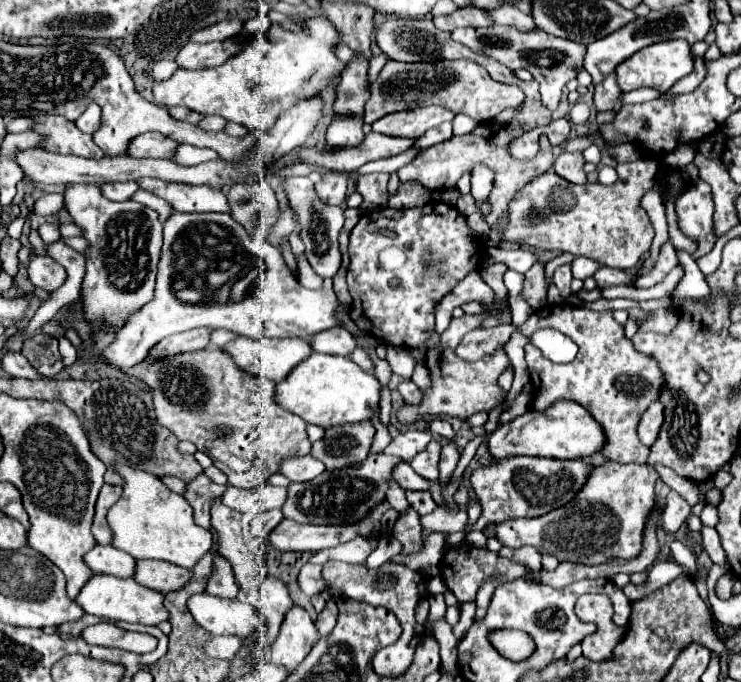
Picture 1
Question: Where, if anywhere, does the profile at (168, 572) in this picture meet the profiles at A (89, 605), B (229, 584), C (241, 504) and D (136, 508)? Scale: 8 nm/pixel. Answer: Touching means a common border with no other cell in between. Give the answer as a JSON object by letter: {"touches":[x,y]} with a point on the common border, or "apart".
{"A":{"touches":[147,587]},"B":"apart","C":"apart","D":{"touches":[164,561]}}

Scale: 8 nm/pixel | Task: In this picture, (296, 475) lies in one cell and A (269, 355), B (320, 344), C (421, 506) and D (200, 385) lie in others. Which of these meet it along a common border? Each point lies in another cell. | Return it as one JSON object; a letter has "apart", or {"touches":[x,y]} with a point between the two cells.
{"A":"apart","B":"apart","C":"apart","D":{"touches":[290,457]}}

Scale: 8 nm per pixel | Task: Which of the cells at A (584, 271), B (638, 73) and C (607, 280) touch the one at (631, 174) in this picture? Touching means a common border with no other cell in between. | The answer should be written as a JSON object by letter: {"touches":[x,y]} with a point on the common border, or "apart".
{"A":{"touches":[591,259]},"B":"apart","C":{"touches":[618,268]}}

